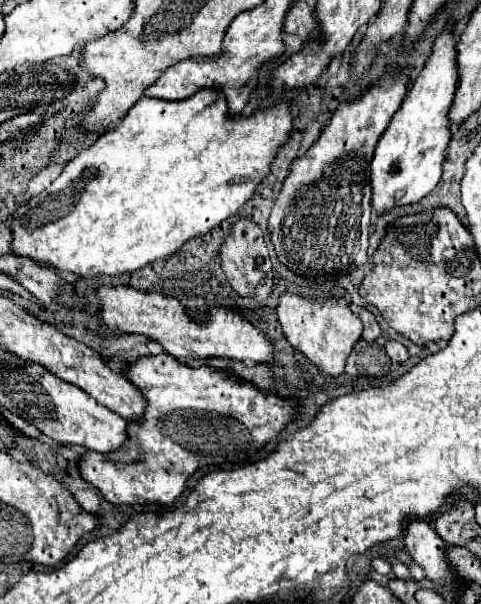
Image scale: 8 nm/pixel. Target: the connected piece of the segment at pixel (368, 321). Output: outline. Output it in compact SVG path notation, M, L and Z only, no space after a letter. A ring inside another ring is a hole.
M361 310L361 312L359 312L359 318L363 320L363 326L365 326L363 336L361 336L365 342L375 342L379 336L383 336L383 332L381 332L375 316L373 316L369 310Z

